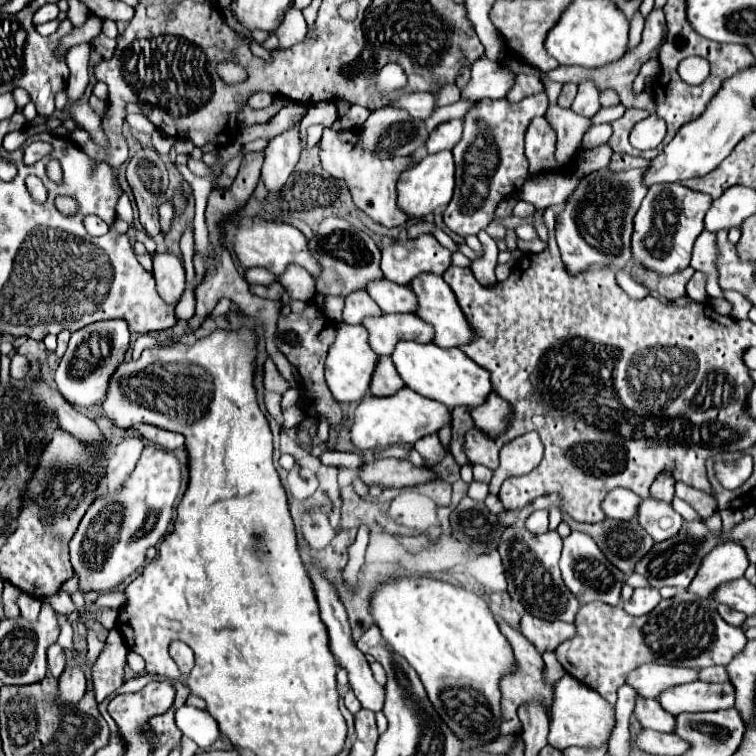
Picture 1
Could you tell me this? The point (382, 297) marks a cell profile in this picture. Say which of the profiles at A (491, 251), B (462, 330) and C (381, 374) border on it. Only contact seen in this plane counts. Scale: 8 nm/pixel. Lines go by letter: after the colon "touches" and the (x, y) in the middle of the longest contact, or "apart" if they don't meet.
A: apart
B: touches (416, 298)
C: apart

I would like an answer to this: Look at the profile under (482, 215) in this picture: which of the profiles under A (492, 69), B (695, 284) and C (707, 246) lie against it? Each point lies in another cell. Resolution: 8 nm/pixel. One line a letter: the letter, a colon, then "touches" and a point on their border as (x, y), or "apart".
A: touches (490, 98)
B: apart
C: apart

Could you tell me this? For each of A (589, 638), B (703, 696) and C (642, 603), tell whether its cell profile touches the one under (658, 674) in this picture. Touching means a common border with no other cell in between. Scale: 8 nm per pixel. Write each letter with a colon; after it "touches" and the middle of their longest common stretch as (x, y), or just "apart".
A: touches (660, 664)
B: touches (676, 685)
C: apart

